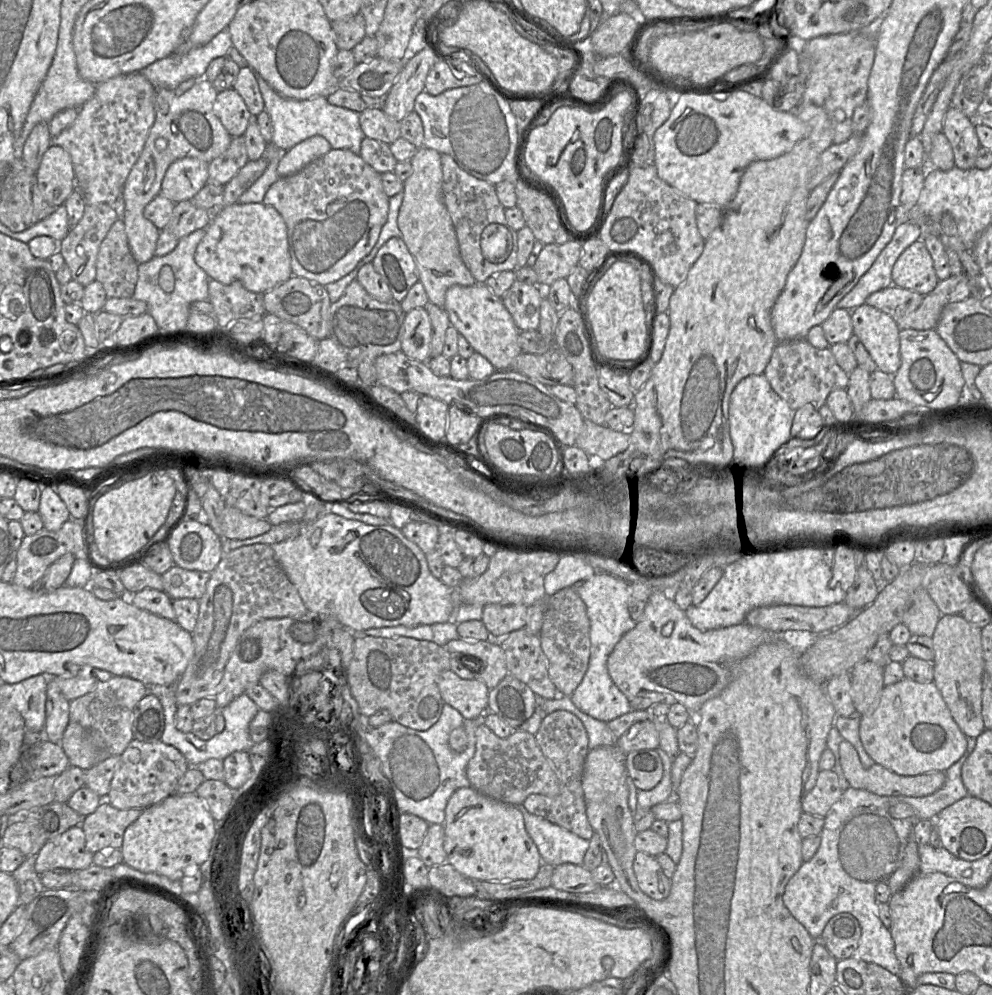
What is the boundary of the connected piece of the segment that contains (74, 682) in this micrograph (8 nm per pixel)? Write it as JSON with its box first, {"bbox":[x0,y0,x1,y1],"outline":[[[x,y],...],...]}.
{"bbox":[49,666,112,701],"outline":[[[84,666],[75,677],[49,677],[54,680],[59,687],[61,693],[68,701],[72,701],[78,697],[84,696],[93,691],[99,682],[105,682],[111,679],[112,673]]]}

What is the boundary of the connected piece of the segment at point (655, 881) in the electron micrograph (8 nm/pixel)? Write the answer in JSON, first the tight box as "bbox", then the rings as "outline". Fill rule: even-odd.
{"bbox":[633,851,671,901],"outline":[[[637,851],[633,871],[644,894],[658,901],[663,901],[669,896],[671,879],[665,875],[656,857]]]}

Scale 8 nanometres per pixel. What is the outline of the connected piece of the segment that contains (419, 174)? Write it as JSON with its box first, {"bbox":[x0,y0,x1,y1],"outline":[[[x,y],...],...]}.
{"bbox":[397,147,476,308],"outline":[[[420,147],[410,159],[412,174],[404,181],[404,196],[397,224],[403,241],[415,259],[419,281],[425,288],[429,302],[444,308],[446,292],[451,286],[472,286],[476,280],[461,258],[455,228],[443,201],[440,157],[438,151]]]}

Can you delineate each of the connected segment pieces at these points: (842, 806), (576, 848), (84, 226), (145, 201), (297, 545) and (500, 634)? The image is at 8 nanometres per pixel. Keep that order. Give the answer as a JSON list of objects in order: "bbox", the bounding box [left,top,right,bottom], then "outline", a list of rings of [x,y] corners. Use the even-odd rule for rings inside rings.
[{"bbox":[783,737,976,976],"outline":[[[969,737],[967,738],[967,748],[965,753],[960,757],[958,761],[956,761],[954,764],[952,764],[948,769],[945,770],[945,782],[943,786],[938,789],[936,792],[923,796],[923,797],[909,797],[909,796],[879,796],[876,794],[873,794],[869,791],[862,790],[862,789],[854,789],[852,787],[848,787],[846,790],[843,791],[841,797],[832,805],[830,810],[828,811],[827,815],[824,817],[824,826],[821,831],[820,837],[821,837],[821,843],[820,846],[815,853],[815,855],[811,858],[811,860],[807,862],[803,862],[799,870],[792,876],[792,878],[788,881],[786,887],[785,887],[785,892],[783,895],[783,901],[784,905],[787,907],[787,909],[790,911],[792,916],[798,920],[809,932],[809,934],[813,937],[815,940],[820,940],[821,935],[823,933],[823,930],[829,920],[834,917],[835,915],[839,913],[850,913],[852,914],[859,922],[860,927],[861,927],[861,937],[859,940],[858,947],[856,950],[853,952],[852,956],[856,960],[863,960],[865,962],[872,962],[875,964],[880,965],[881,967],[885,968],[892,974],[895,974],[899,976],[900,974],[900,963],[895,955],[894,951],[894,941],[892,938],[892,935],[890,933],[890,930],[886,928],[883,923],[881,922],[879,916],[878,916],[878,908],[877,908],[877,901],[875,900],[875,888],[877,884],[881,882],[887,883],[888,878],[899,868],[901,865],[901,862],[904,857],[904,852],[905,852],[905,847],[908,841],[908,838],[912,834],[912,828],[914,825],[915,820],[920,820],[920,819],[928,819],[928,820],[935,820],[937,815],[946,807],[952,805],[956,801],[964,798],[965,796],[968,795],[968,792],[962,782],[961,778],[961,768],[963,763],[966,761],[968,756],[972,753],[976,745],[976,738]],[[898,802],[905,802],[910,804],[914,810],[915,810],[915,820],[914,819],[895,819],[890,816],[889,814],[889,808],[898,803]]]},{"bbox":[515,803,589,867],"outline":[[[523,803],[515,805],[522,813],[527,833],[535,843],[542,863],[556,867],[564,863],[582,865],[584,855],[589,847],[589,840],[530,814]]]},{"bbox":[59,203,121,287],"outline":[[[106,203],[86,205],[82,219],[59,243],[59,252],[64,257],[65,264],[69,266],[74,281],[85,287],[96,280],[97,257],[101,243],[119,218],[121,218],[120,211],[114,205]]]},{"bbox":[122,79,232,264],"outline":[[[199,79],[189,90],[177,94],[173,89],[157,89],[155,121],[150,129],[142,153],[133,166],[123,188],[122,219],[133,257],[138,264],[155,256],[160,230],[144,216],[145,207],[160,194],[168,167],[178,159],[193,157],[210,163],[230,146],[232,136],[223,126],[216,112],[218,91],[213,82]]]},{"bbox":[271,513,453,632],"outline":[[[327,513],[303,527],[297,537],[271,546],[275,559],[298,591],[308,612],[332,615],[352,632],[382,627],[431,625],[453,619],[451,589],[432,575],[425,554],[392,524],[373,526]]]},{"bbox":[482,604,527,639],"outline":[[[486,604],[483,607],[482,622],[493,639],[501,639],[526,625],[527,608],[522,604]]]}]

